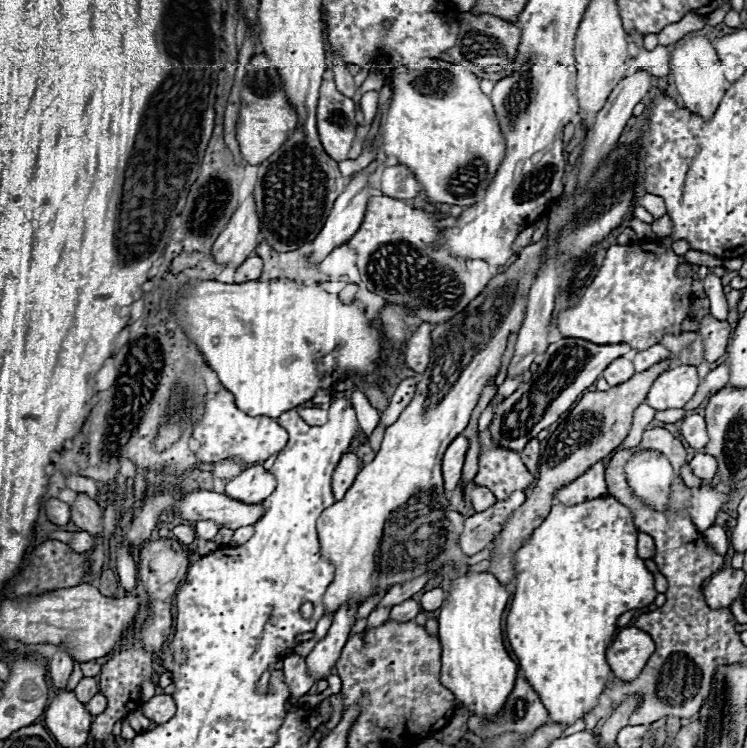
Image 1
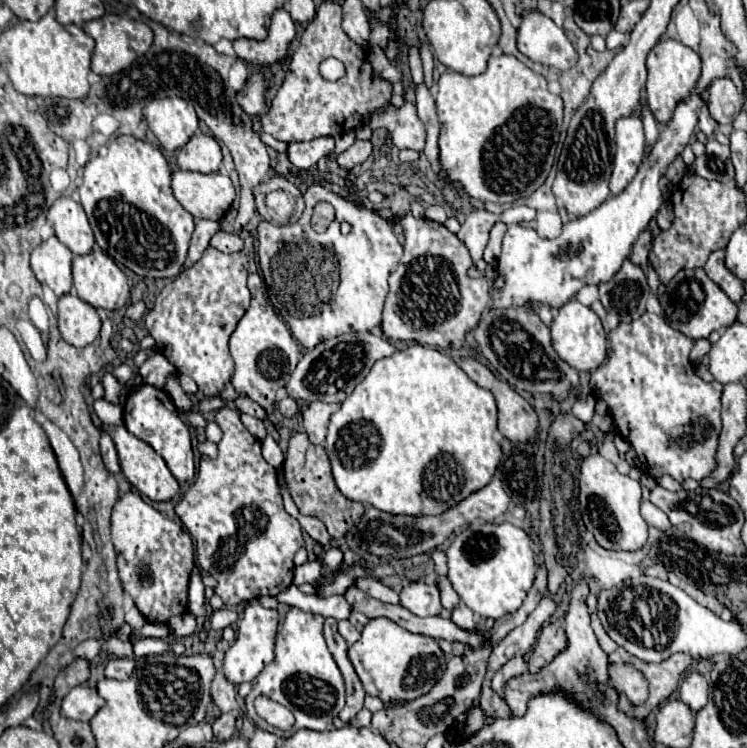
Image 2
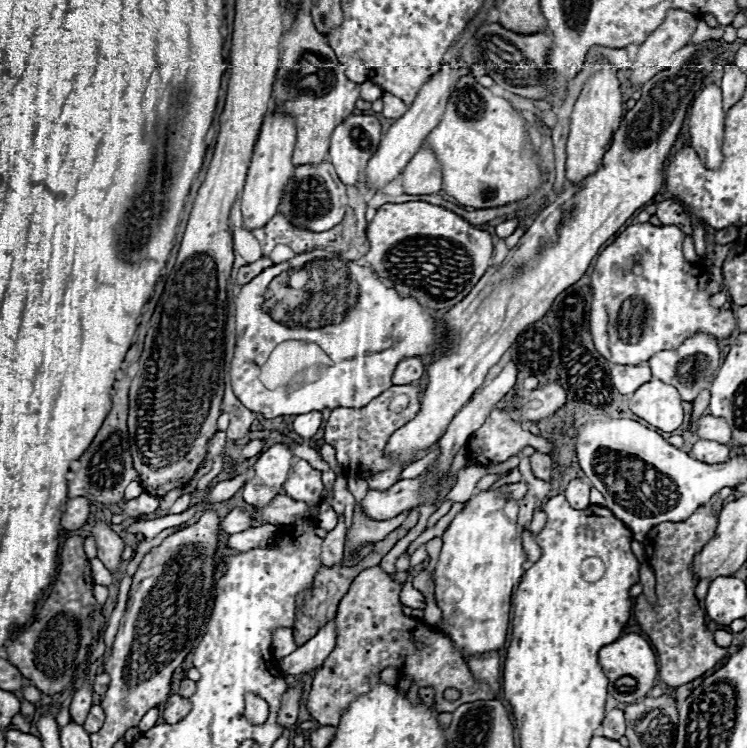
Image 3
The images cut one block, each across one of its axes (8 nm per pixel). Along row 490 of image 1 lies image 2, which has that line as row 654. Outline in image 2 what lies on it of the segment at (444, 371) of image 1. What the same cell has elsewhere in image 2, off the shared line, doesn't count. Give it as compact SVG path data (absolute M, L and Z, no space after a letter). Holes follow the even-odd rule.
M376 618L368 622L360 640L350 644L348 660L352 662L366 694L378 696L382 702L408 702L420 698L432 690L446 670L446 656L434 638L412 634L402 626L398 628L398 624L388 618ZM400 656L414 660L414 666L400 666ZM410 674L414 678L408 678Z

